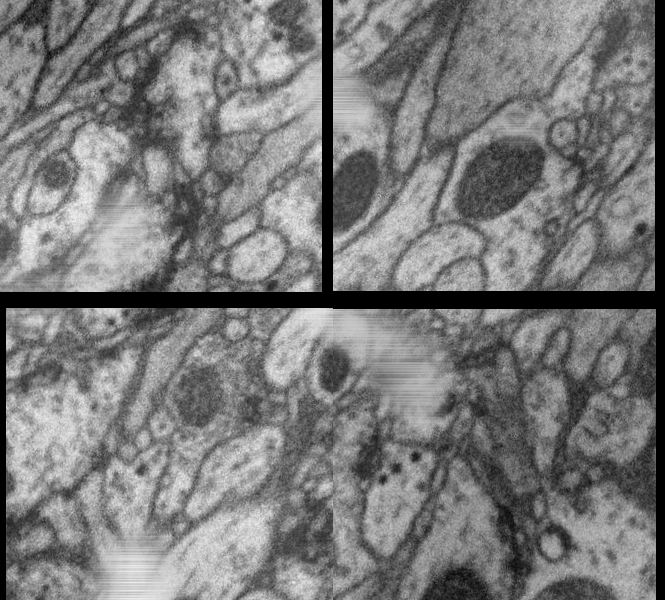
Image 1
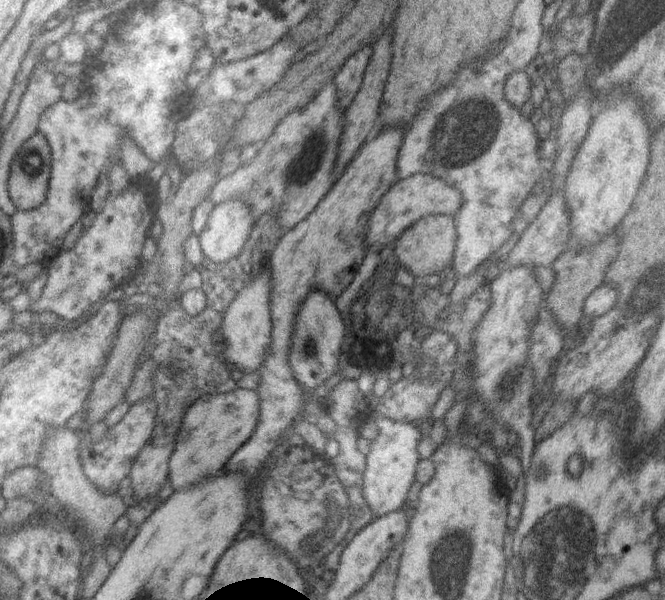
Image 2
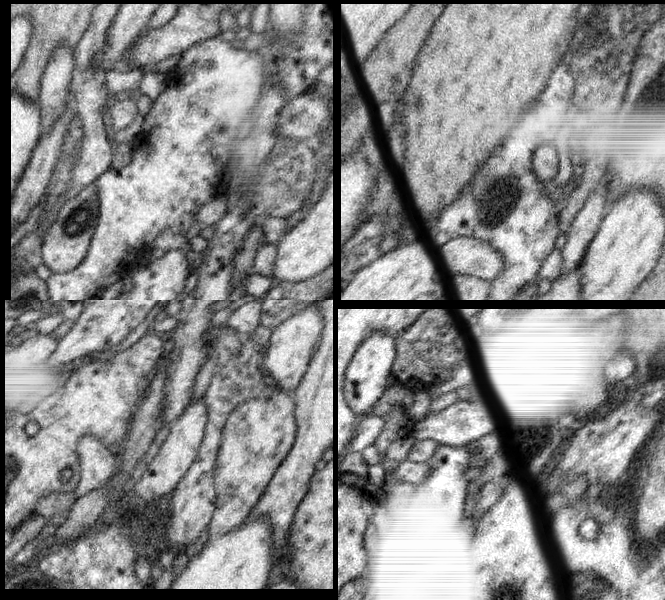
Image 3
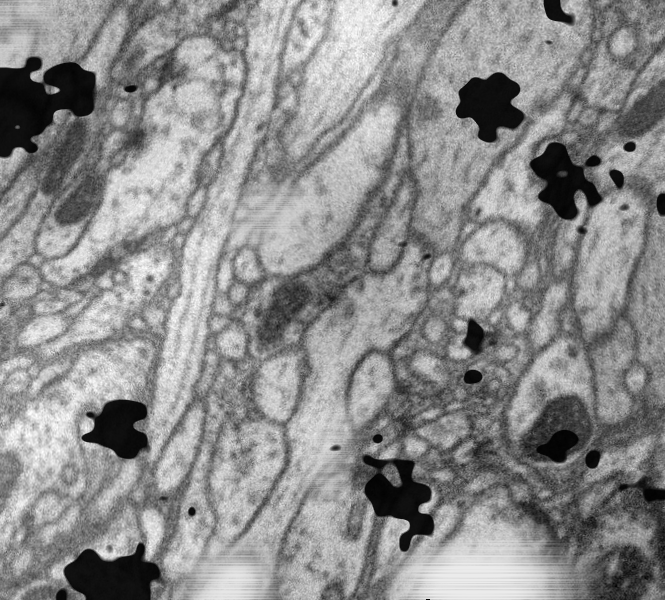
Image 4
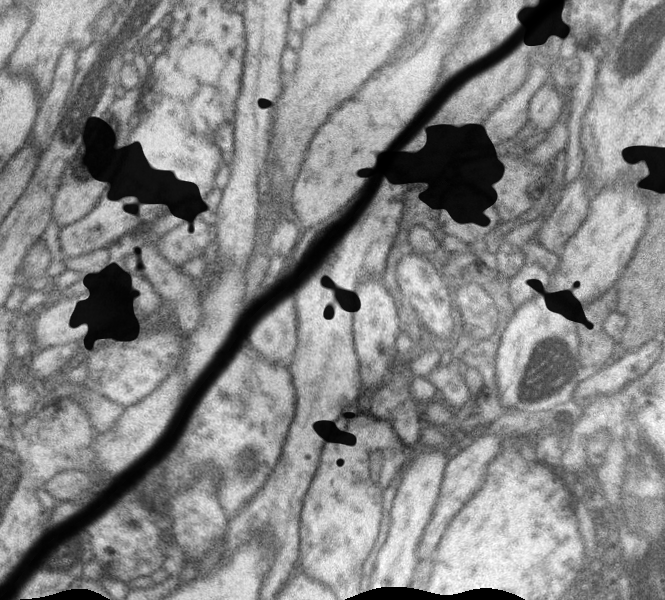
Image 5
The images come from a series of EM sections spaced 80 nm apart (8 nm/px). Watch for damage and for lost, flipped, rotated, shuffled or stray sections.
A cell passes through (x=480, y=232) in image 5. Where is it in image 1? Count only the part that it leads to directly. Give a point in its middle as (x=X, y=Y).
(x=462, y=282)

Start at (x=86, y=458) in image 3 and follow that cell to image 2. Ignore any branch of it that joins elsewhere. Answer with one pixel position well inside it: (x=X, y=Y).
(x=60, y=453)

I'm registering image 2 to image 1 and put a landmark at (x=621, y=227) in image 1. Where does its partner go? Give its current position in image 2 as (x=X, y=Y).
(x=602, y=189)

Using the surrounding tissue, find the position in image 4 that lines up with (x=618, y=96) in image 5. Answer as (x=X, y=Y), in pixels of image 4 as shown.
(x=610, y=152)

